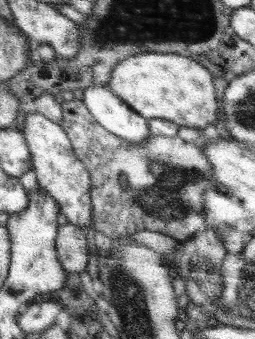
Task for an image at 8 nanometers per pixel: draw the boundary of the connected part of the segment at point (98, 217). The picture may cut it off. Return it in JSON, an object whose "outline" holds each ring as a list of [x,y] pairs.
{"outline":[[[74,98],[73,101],[64,101],[61,107],[60,127],[70,137],[75,154],[88,170],[91,179],[90,196],[95,231],[116,239],[148,229],[184,241],[206,227],[207,209],[203,195],[213,187],[213,167],[200,145],[184,141],[177,135],[148,136],[143,142],[133,144],[102,127],[82,101]]]}

